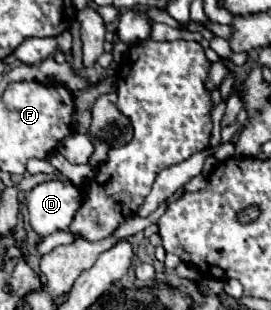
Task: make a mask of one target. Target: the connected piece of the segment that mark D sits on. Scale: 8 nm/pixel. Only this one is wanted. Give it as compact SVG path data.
M62 180L40 182L28 192L30 226L38 236L52 234L70 226L76 210L82 204L82 194L74 184Z

